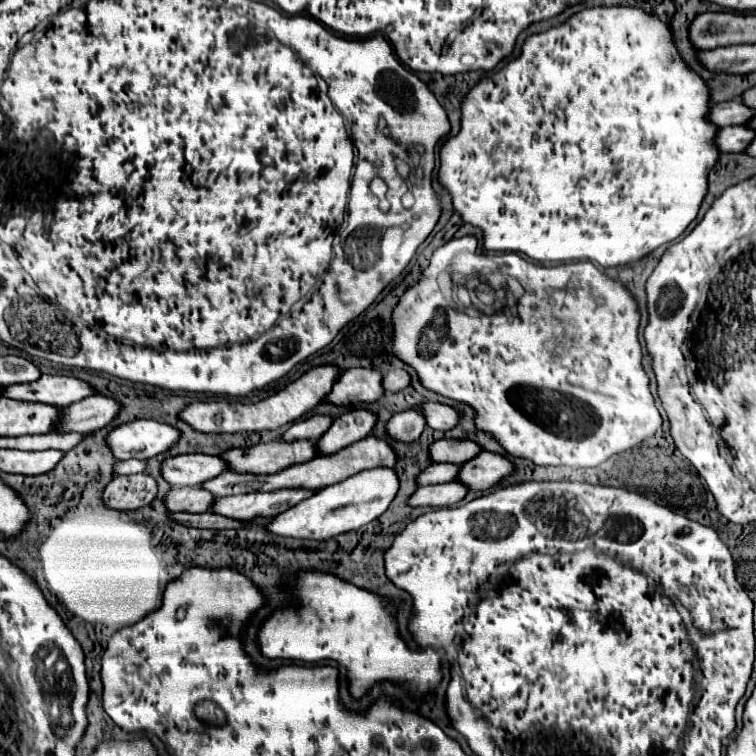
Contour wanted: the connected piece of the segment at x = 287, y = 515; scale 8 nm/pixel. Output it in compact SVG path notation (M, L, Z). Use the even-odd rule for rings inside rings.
M377 467L373 471L361 471L361 475L353 475L341 483L335 483L333 487L325 487L323 491L317 491L317 495L311 495L309 499L303 499L301 503L273 517L265 529L269 533L295 539L331 539L375 521L395 499L397 491L399 479L393 469Z

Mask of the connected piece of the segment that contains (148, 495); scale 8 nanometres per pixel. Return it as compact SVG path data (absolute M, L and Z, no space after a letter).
M147 473L115 477L103 491L103 503L115 511L145 507L157 495L155 479Z

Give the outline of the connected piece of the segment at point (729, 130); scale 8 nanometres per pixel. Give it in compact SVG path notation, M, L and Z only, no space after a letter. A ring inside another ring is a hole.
M733 125L719 129L719 135L715 139L721 153L741 153L745 147L753 141L755 133L745 125Z

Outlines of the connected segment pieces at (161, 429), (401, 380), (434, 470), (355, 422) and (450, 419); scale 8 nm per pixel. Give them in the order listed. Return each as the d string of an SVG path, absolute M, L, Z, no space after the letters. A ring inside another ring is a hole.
M135 419L113 427L107 433L107 447L115 459L151 459L159 453L169 451L179 439L179 431L167 423Z
M395 369L383 375L383 391L385 393L397 393L409 385L409 375L403 369Z
M433 463L431 467L425 469L425 473L421 473L417 477L417 485L433 485L433 483L445 483L445 481L453 481L455 473L457 473L459 465L451 465L451 463Z
M351 409L345 415L337 417L335 423L321 435L317 447L321 447L323 455L331 455L349 443L355 443L371 433L375 425L375 415L365 409Z
M425 401L425 403L421 403L417 409L419 409L419 413L423 415L425 425L431 427L431 429L439 429L439 431L453 429L453 427L457 425L457 419L459 419L459 413L457 413L453 407L443 405L443 403Z

